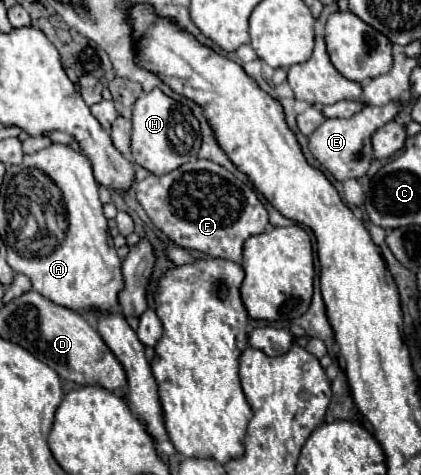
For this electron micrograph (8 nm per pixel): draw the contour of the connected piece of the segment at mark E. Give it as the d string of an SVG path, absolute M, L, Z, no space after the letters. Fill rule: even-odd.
M391 102L391 106L365 106L361 108L357 114L353 114L351 118L337 118L337 120L325 120L319 130L315 130L309 136L309 152L315 156L315 160L325 166L335 180L343 182L349 178L361 178L367 174L367 166L369 160L373 158L373 154L363 152L363 144L365 140L371 138L371 134L379 128L385 126L389 120L393 120L397 114L401 112L401 106L395 106L395 102Z

